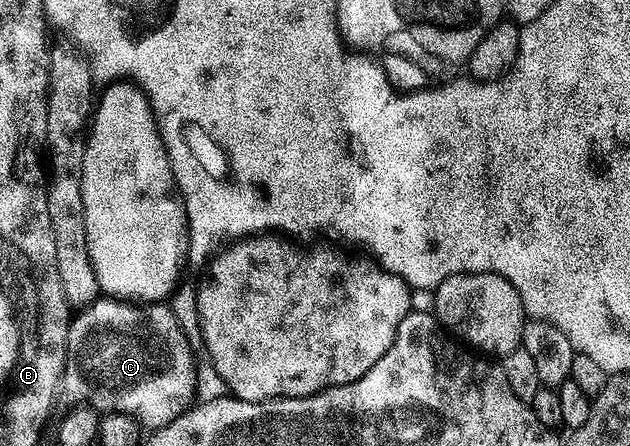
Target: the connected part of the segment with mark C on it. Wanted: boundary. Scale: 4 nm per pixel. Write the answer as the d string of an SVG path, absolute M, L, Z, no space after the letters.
M107 296L101 297L92 303L91 306L83 307L80 314L71 319L68 324L68 351L64 357L64 374L60 377L60 388L58 391L61 399L72 402L68 404L83 404L85 407L105 414L125 414L136 419L144 428L159 428L175 421L180 414L193 405L196 398L196 364L197 355L192 355L192 346L189 335L185 334L180 322L174 316L171 305L168 304L133 304L128 300L117 300Z

